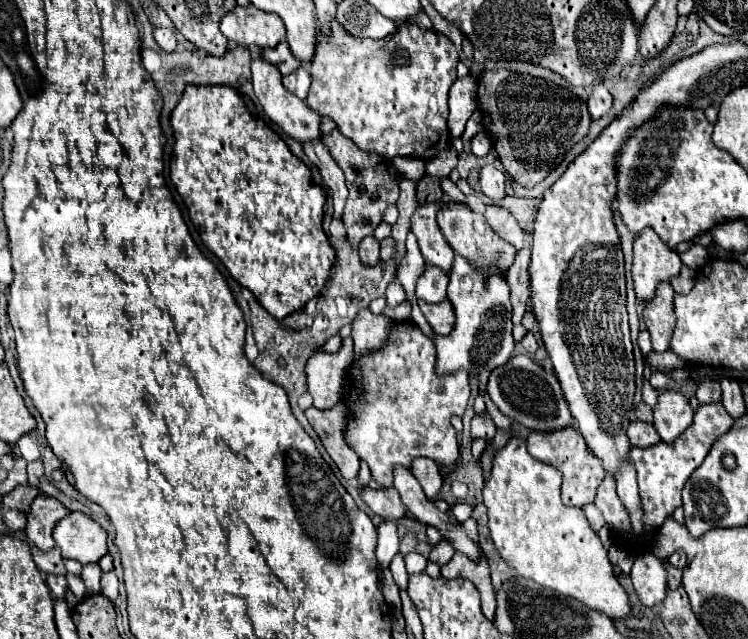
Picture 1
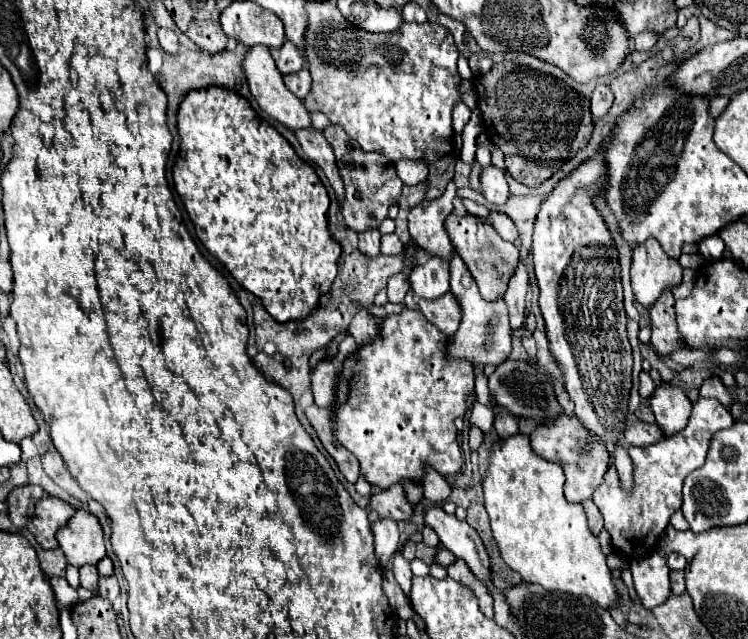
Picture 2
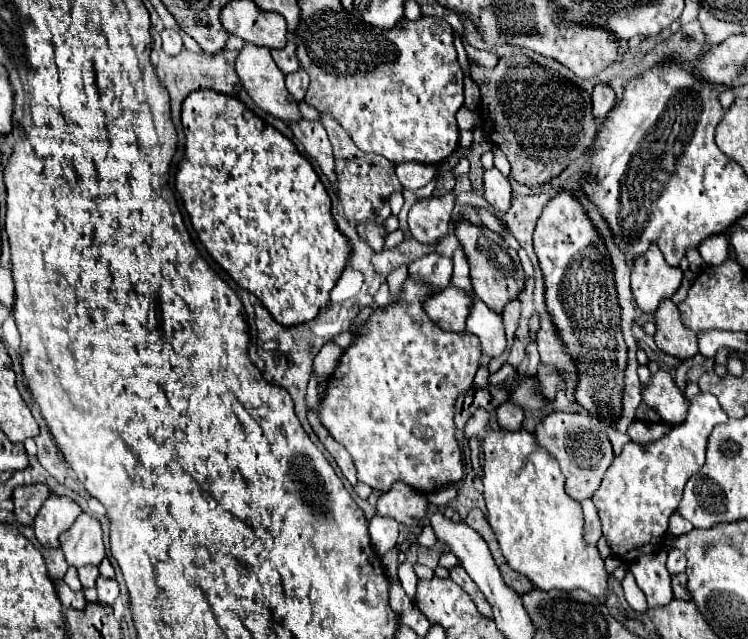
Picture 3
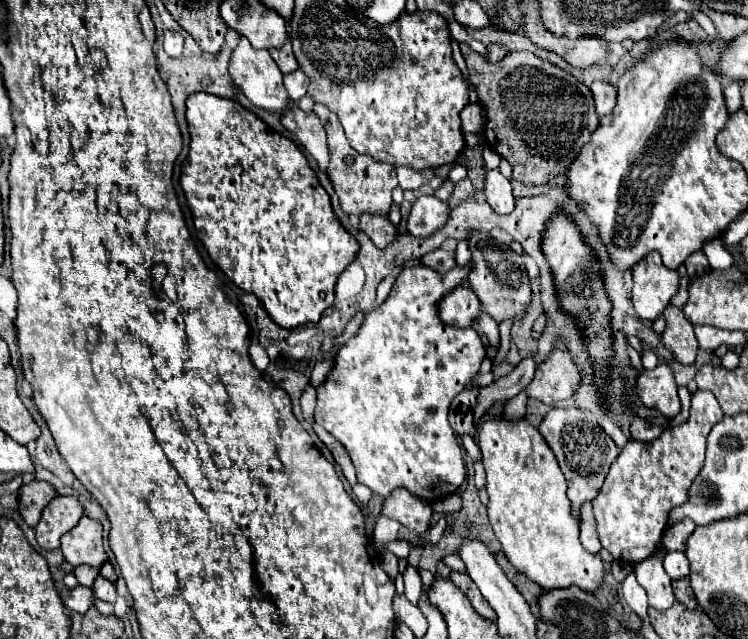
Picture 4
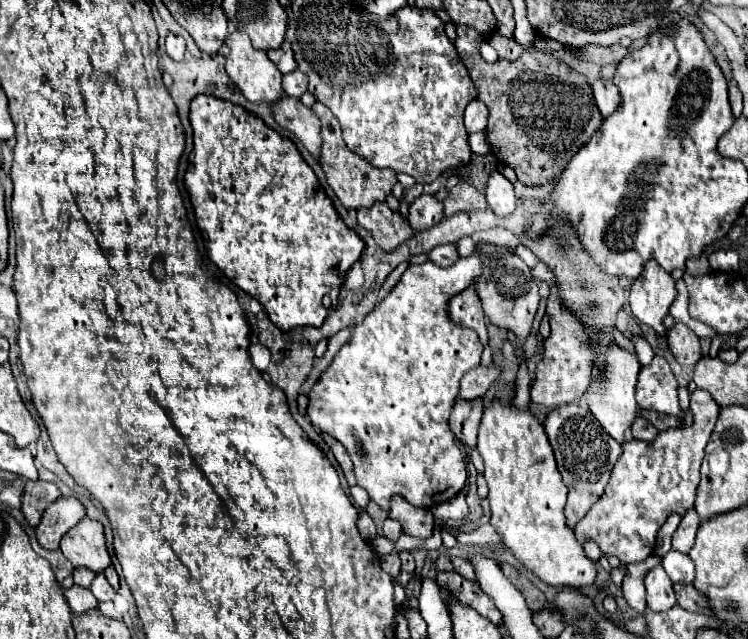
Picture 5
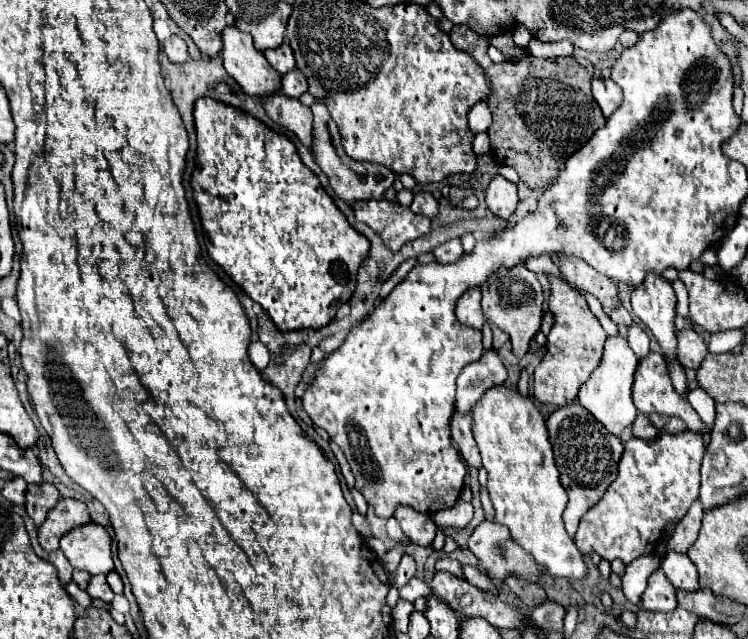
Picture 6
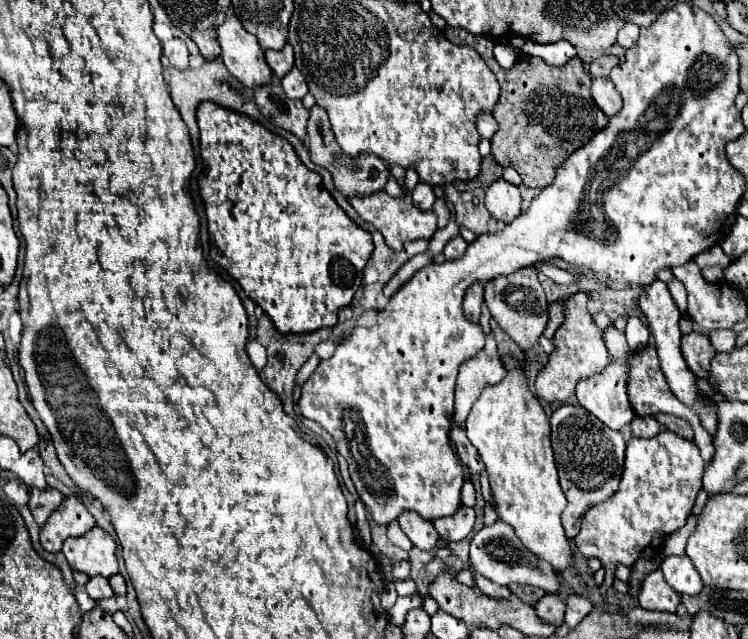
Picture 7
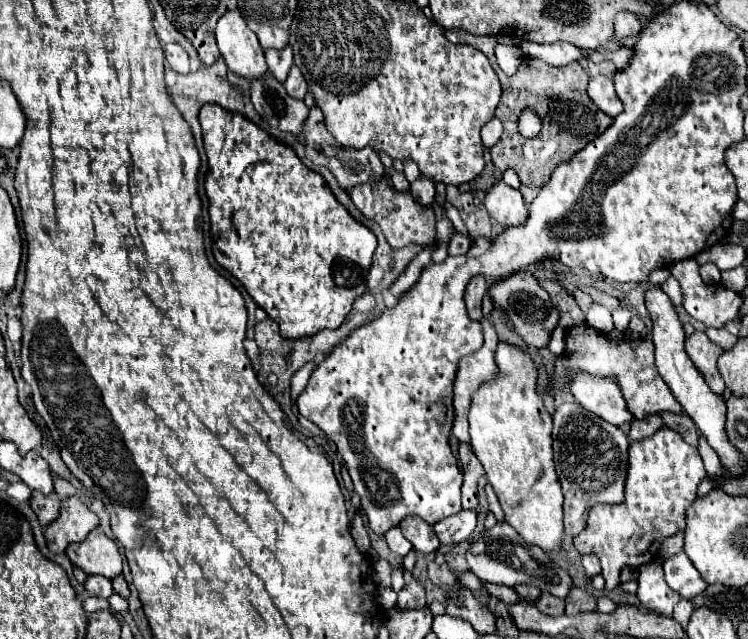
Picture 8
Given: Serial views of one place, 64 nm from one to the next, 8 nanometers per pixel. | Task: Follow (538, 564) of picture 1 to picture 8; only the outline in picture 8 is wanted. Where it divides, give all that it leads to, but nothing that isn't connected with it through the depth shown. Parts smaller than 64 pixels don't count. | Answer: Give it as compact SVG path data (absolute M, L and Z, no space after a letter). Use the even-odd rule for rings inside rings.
M506 342L498 344L496 350L496 364L500 368L500 376L496 380L490 380L480 386L480 390L472 396L472 406L468 414L470 422L470 444L478 460L482 462L488 482L492 484L500 506L504 510L504 520L516 528L516 532L522 536L522 540L528 546L538 546L546 554L556 556L562 550L562 504L564 496L560 490L560 482L554 470L552 460L552 418L546 412L542 398L536 392L536 366L526 356L524 350L510 346Z

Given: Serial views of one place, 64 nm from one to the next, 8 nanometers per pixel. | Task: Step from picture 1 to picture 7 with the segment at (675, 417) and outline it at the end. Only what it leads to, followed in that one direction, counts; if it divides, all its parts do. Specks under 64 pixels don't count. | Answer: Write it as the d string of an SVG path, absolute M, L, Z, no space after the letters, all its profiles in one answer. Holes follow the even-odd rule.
M646 346L640 352L634 352L630 358L630 378L628 378L628 396L630 396L630 404L634 408L634 412L638 416L656 416L660 412L664 414L672 414L688 420L694 428L694 440L702 452L702 458L706 462L710 462L710 456L714 454L714 446L712 446L712 438L706 432L706 428L700 424L700 418L696 416L696 412L692 412L692 408L688 408L686 404L682 404L680 400L676 400L676 396L672 396L668 382L664 380L664 372L660 372L660 360L656 356L656 350L652 346ZM708 442L708 446L706 446Z

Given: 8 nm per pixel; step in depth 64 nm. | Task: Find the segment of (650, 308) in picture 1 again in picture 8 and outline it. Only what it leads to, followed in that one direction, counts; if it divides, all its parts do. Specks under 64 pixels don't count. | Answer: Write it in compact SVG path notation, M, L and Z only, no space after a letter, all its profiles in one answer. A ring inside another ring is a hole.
M694 332L692 336L686 338L686 354L690 356L690 360L694 360L694 366L700 370L706 384L716 394L722 394L724 382L716 368L716 360L722 354L722 348L716 346L714 342L710 342L710 338L704 332Z

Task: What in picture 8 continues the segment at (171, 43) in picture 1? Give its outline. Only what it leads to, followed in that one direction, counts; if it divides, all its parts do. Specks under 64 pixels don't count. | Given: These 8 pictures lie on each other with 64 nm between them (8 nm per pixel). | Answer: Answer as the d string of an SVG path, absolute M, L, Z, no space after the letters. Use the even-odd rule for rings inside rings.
M174 42L166 44L164 46L164 54L166 54L166 60L168 60L168 64L170 64L170 68L174 72L180 72L180 74L188 74L190 72L188 54L180 44L174 44Z

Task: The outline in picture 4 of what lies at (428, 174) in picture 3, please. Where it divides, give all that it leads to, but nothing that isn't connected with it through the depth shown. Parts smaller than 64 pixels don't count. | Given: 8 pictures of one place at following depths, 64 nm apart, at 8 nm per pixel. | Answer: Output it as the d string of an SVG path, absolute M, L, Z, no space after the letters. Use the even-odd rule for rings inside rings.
M408 166L398 168L398 182L402 190L418 190L434 178L432 170L414 170Z

